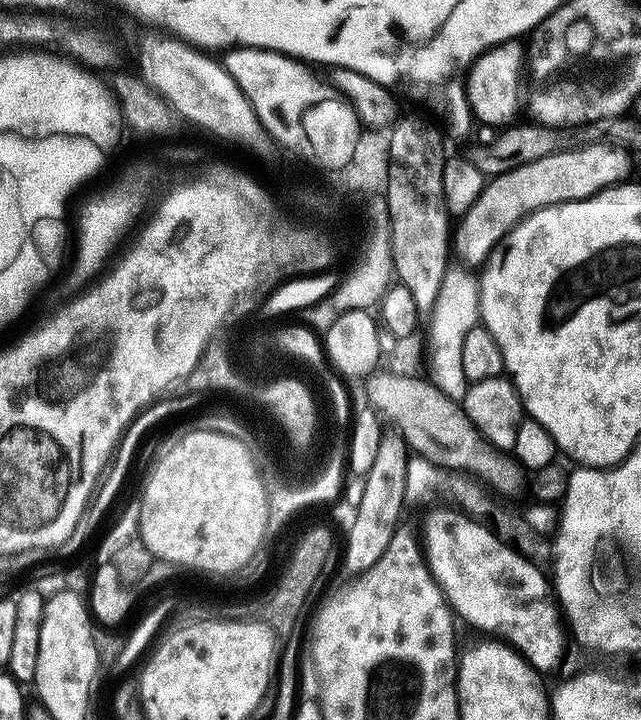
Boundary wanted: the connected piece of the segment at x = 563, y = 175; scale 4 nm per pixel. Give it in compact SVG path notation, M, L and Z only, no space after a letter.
M601 142L587 144L585 148L572 148L568 152L557 150L546 158L526 162L501 176L491 177L478 202L474 202L474 206L470 206L465 216L458 220L460 244L463 254L470 260L468 262L474 266L483 265L500 239L531 212L565 204L567 200L585 200L603 188L621 183L620 146L616 142Z

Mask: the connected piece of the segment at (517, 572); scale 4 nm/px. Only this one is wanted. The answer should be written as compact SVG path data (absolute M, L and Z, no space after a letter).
M452 508L434 509L424 520L424 536L422 535L424 558L449 607L459 619L464 618L470 625L515 648L538 672L549 674L548 672L561 664L566 652L565 623L561 607L555 597L545 594L550 590L549 577L547 580L534 565L537 563L497 536L495 531L488 529L487 532L480 525L483 523L479 519L460 512L455 512Z

